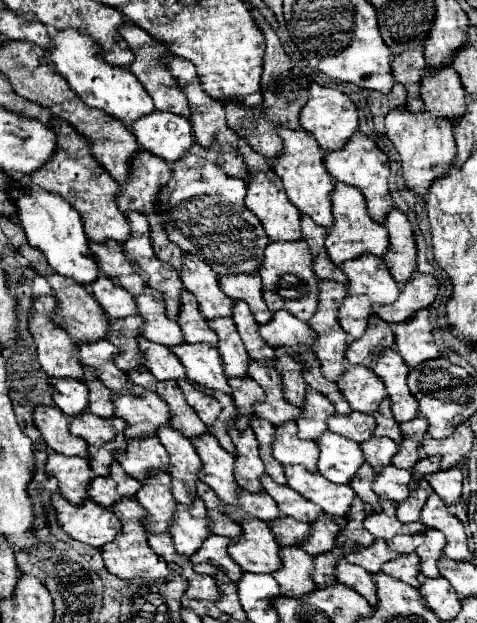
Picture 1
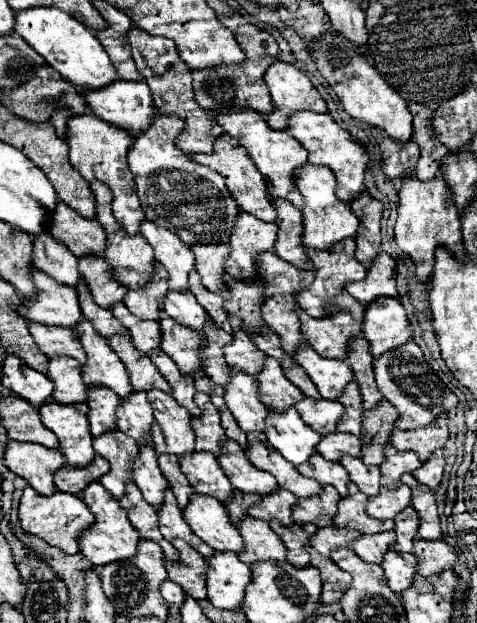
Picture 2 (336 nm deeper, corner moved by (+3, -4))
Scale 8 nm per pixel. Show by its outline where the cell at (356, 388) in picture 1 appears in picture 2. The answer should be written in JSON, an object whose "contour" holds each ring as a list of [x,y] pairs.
{"contour":[[[311,347],[297,349],[297,355],[293,355],[293,359],[307,371],[323,399],[335,401],[345,385],[353,381],[353,371],[345,361],[323,359]]]}

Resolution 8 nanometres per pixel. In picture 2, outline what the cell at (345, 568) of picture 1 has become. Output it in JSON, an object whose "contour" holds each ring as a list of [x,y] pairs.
{"contour":[[[309,549],[311,565],[321,571],[323,577],[323,591],[321,591],[321,603],[339,603],[345,589],[349,587],[351,575],[347,571],[341,571],[329,557],[319,555],[315,549]]]}

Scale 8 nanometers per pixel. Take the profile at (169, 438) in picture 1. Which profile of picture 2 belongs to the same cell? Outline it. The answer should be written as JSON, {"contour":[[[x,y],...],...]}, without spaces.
{"contour":[[[133,391],[129,399],[121,399],[121,411],[117,411],[117,427],[133,437],[137,443],[143,441],[143,433],[151,431],[153,425],[153,409],[147,401],[147,395],[141,391]]]}

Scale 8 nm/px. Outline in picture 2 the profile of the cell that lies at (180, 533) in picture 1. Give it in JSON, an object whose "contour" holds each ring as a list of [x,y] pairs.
{"contour":[[[147,439],[139,447],[137,463],[133,463],[133,481],[141,489],[143,497],[155,509],[159,509],[169,485],[167,485],[167,479],[163,477],[159,465],[157,465],[157,451],[153,449],[151,441],[147,441]]]}

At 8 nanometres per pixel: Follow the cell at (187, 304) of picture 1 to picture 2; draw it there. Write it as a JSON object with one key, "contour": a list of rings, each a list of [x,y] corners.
{"contour":[[[159,265],[153,273],[153,283],[149,283],[145,291],[129,291],[129,295],[125,295],[125,307],[139,319],[159,319],[161,301],[167,291],[167,275]]]}

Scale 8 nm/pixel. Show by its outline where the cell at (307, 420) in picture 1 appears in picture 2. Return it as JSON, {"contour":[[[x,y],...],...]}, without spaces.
{"contour":[[[265,357],[265,367],[257,375],[257,385],[261,403],[279,411],[293,407],[303,399],[303,393],[283,375],[281,365],[273,357]]]}

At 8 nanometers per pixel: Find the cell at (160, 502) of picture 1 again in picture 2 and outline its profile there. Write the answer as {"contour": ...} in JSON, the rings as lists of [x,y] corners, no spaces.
{"contour":[[[117,429],[117,431],[109,431],[109,435],[101,435],[101,439],[93,439],[93,449],[95,453],[103,455],[111,465],[109,473],[103,475],[99,483],[115,499],[121,499],[125,495],[125,481],[131,479],[129,465],[139,453],[137,443],[133,443],[133,439],[129,439]]]}

